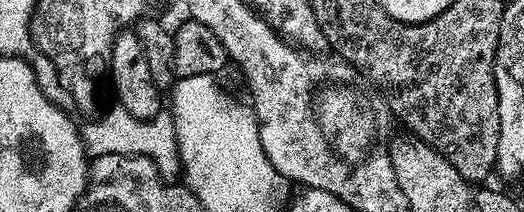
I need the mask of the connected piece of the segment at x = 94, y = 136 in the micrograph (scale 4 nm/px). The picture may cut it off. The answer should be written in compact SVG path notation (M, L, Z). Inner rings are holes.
M112 105L100 119L91 119L87 124L82 124L83 148L88 156L97 155L140 155L153 161L159 171L159 176L168 181L180 178L183 162L177 149L177 133L175 120L170 114L160 113L151 119L138 119L133 117L125 108Z

